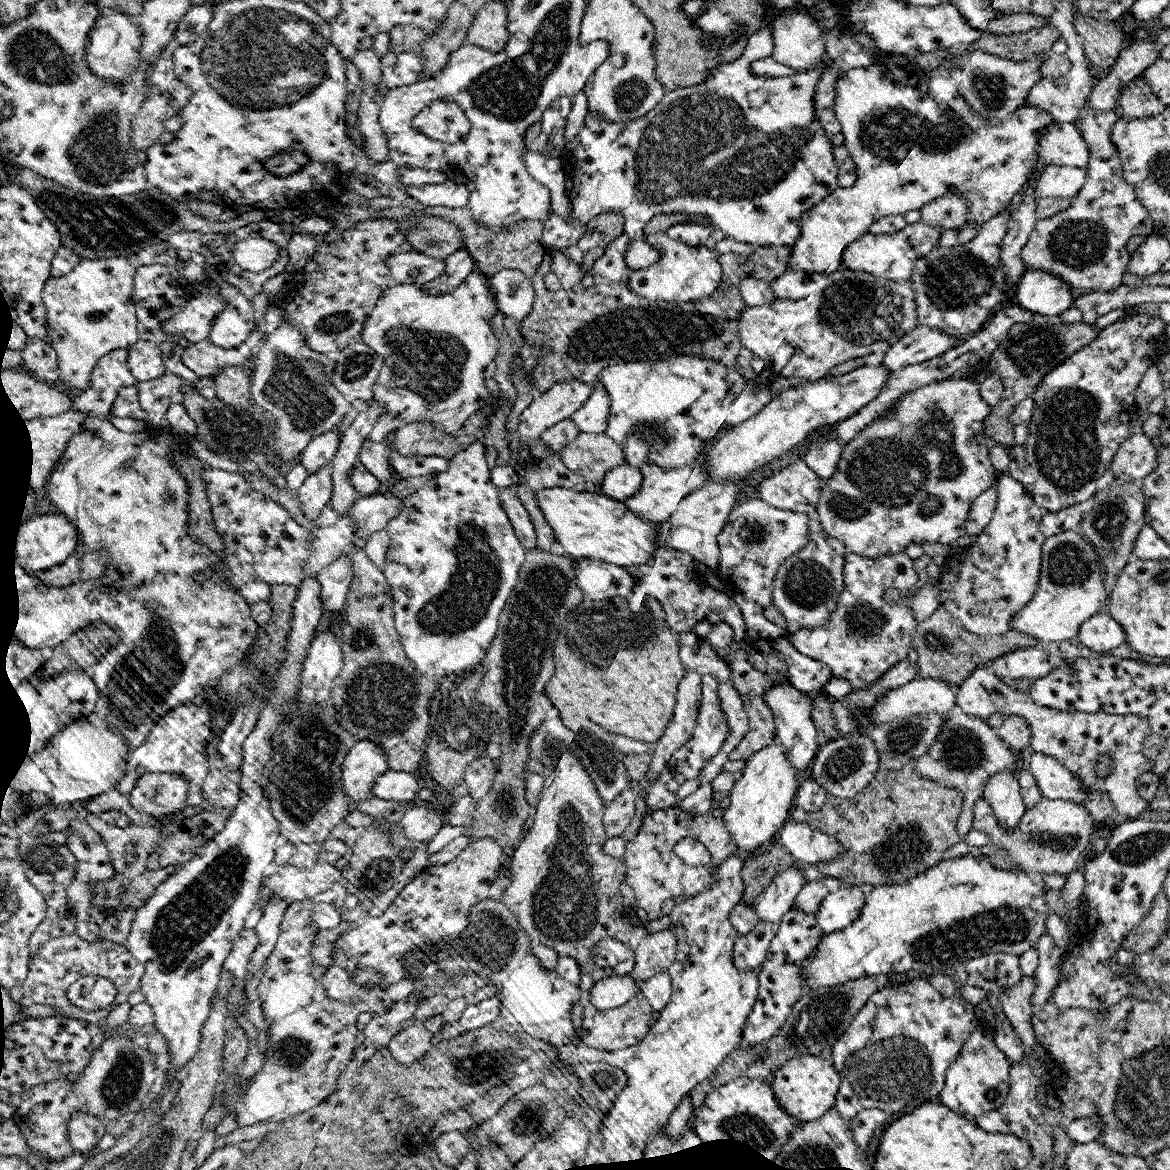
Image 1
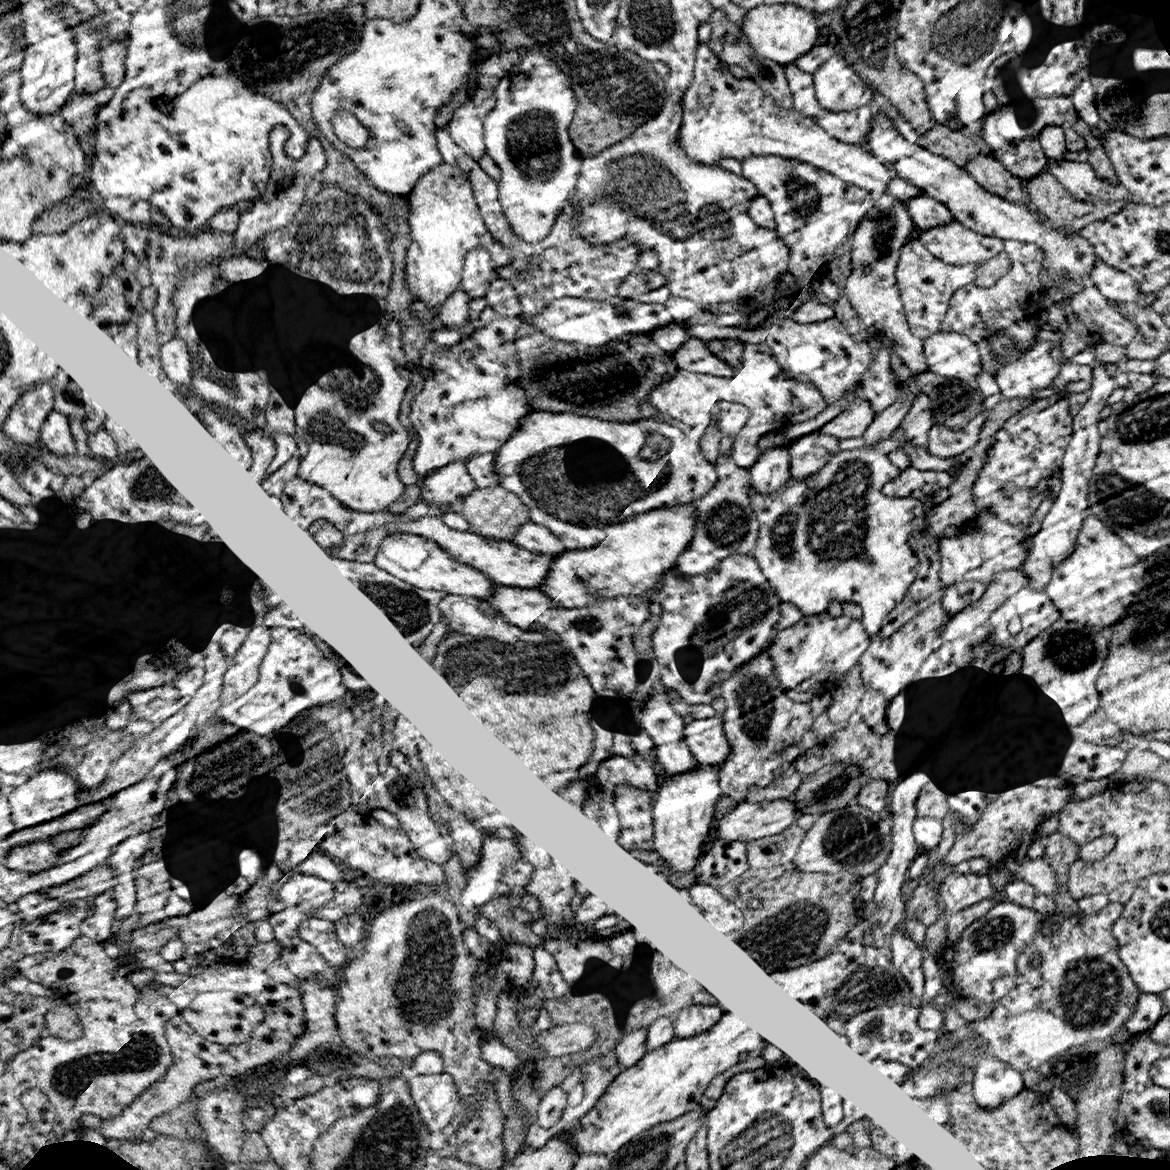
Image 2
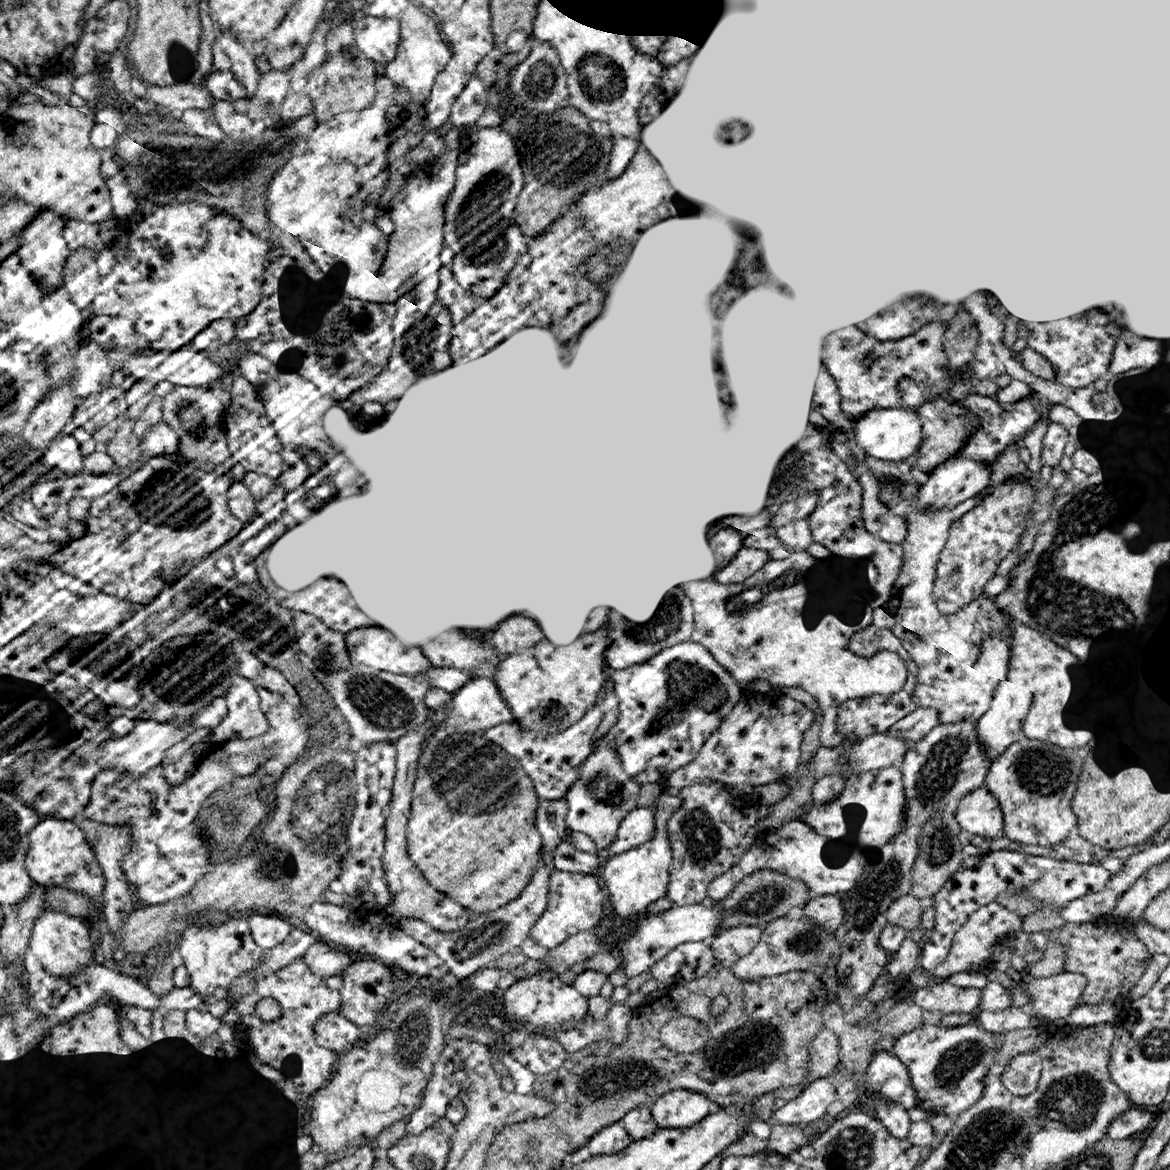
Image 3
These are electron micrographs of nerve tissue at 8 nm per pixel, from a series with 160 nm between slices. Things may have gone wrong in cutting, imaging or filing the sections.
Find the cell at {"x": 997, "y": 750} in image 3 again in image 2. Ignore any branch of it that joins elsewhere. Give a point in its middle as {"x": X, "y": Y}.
{"x": 1055, "y": 543}

